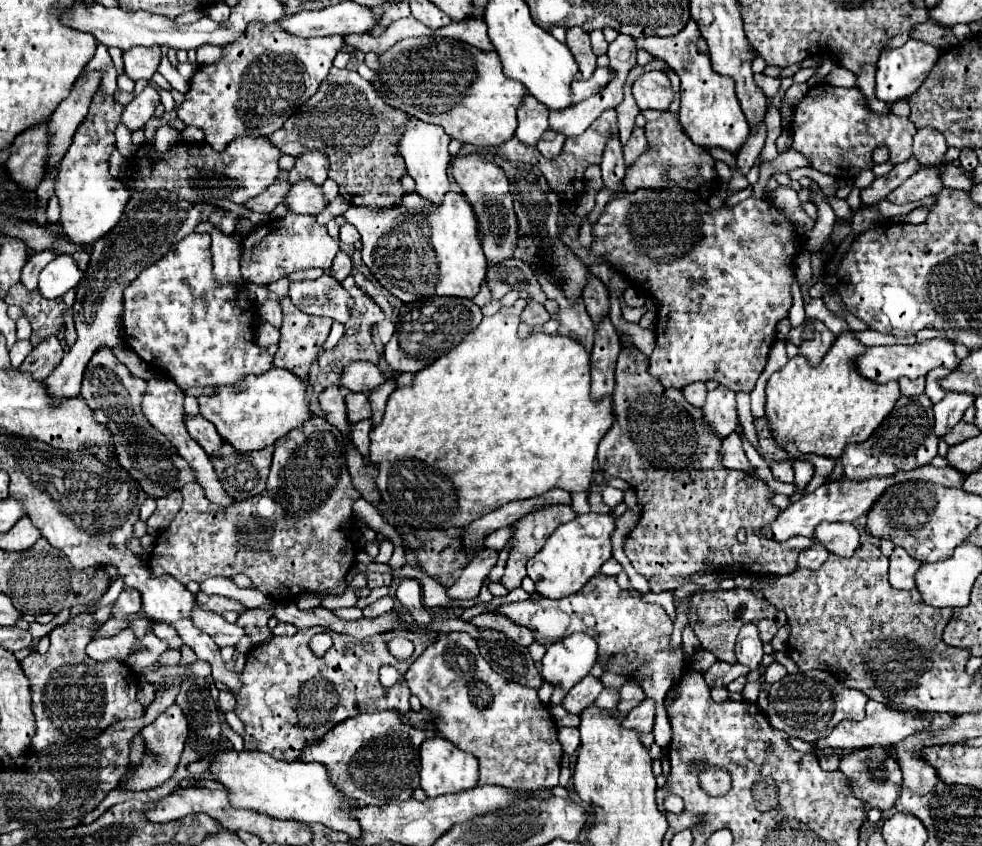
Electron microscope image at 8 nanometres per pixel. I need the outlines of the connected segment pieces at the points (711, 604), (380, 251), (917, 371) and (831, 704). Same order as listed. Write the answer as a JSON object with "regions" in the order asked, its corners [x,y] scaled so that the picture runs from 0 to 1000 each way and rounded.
{"regions":[[[[748,695],[748,697],[730,697],[730,700],[714,700],[708,702],[702,712],[702,738],[708,745],[710,754],[714,757],[714,764],[718,768],[724,768],[732,780],[748,785],[746,764],[748,754],[757,738],[767,735],[773,742],[775,757],[785,759],[789,747],[801,738],[801,728],[797,721],[791,721],[781,712],[779,707],[771,707],[763,695]]],[[[457,227],[447,246],[437,246],[429,232],[414,229],[408,243],[386,253],[355,243],[349,255],[368,277],[370,312],[408,357],[423,357],[429,350],[486,350],[496,324],[496,305],[486,281],[482,246],[471,229]]],[[[940,402],[930,409],[883,409],[881,416],[871,423],[871,435],[875,442],[883,449],[889,449],[893,454],[901,454],[905,449],[913,449],[918,444],[924,447],[936,447],[948,440],[954,433],[962,433],[966,437],[973,437],[977,433],[977,426],[970,416],[970,407],[964,402]]],[[[844,794],[801,797],[797,804],[789,806],[783,816],[781,849],[785,858],[789,858],[791,863],[799,863],[803,870],[830,879],[842,868],[842,863],[848,863],[854,853],[877,851],[881,846],[881,832],[883,823],[875,816],[856,811],[850,797]]]]}

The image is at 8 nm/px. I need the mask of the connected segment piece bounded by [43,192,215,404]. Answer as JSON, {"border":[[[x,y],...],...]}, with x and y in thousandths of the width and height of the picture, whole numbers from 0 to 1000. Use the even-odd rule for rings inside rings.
{"border":[[[135,227],[129,248],[125,251],[125,258],[121,260],[121,267],[113,272],[113,277],[107,277],[101,281],[101,286],[95,288],[93,307],[87,319],[85,331],[78,338],[78,352],[74,359],[74,378],[78,388],[78,407],[72,409],[72,414],[64,421],[64,426],[56,433],[56,437],[50,442],[50,447],[44,452],[48,466],[58,478],[66,470],[76,470],[82,466],[82,449],[89,428],[93,426],[93,418],[105,409],[119,409],[123,407],[123,369],[125,369],[125,343],[131,338],[131,333],[150,314],[160,310],[170,296],[192,279],[199,267],[213,258],[213,253],[219,248],[219,243],[213,241],[199,241],[199,239],[186,239],[184,234],[178,234],[178,229],[170,227]]]}

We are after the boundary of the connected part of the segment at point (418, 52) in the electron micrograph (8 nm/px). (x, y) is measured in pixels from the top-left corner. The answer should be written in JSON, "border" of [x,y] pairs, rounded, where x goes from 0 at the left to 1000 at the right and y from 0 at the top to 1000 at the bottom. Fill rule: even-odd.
{"border":[[[429,43],[429,45],[412,45],[404,50],[394,61],[386,64],[388,80],[384,83],[384,92],[378,95],[386,113],[404,130],[410,130],[412,135],[427,139],[437,147],[449,149],[459,163],[469,165],[474,170],[482,170],[486,175],[498,175],[508,173],[522,163],[526,151],[526,125],[535,116],[537,106],[531,97],[524,97],[522,92],[516,92],[512,87],[512,76],[508,73],[508,64],[504,61],[492,61],[476,50],[459,47],[459,45],[441,45],[441,43]]]}

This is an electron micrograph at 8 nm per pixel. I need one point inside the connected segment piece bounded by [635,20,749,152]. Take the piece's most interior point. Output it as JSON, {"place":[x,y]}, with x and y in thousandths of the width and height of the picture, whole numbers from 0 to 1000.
{"place":[723,135]}

